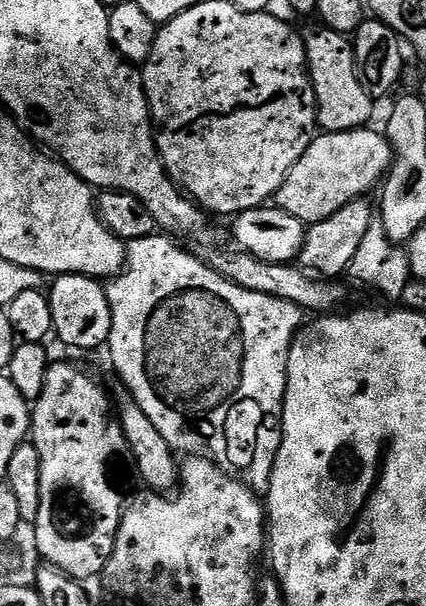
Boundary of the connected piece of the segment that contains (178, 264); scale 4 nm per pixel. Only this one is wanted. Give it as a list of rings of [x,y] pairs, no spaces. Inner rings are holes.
[[[154,235],[135,239],[125,246],[125,268],[105,285],[105,294],[111,307],[111,335],[107,342],[109,357],[113,360],[113,369],[121,376],[124,388],[139,407],[143,407],[143,415],[155,423],[159,435],[167,439],[167,443],[178,454],[201,455],[208,454],[226,473],[230,475],[245,475],[248,469],[253,469],[257,477],[264,478],[267,469],[261,466],[257,458],[257,445],[276,447],[281,443],[281,408],[285,402],[285,367],[289,357],[289,344],[293,334],[303,324],[303,311],[295,303],[287,299],[279,299],[271,295],[263,295],[259,291],[247,291],[235,283],[225,281],[210,265],[206,265],[200,256],[192,257],[185,249],[176,245],[176,240],[165,235]]]

